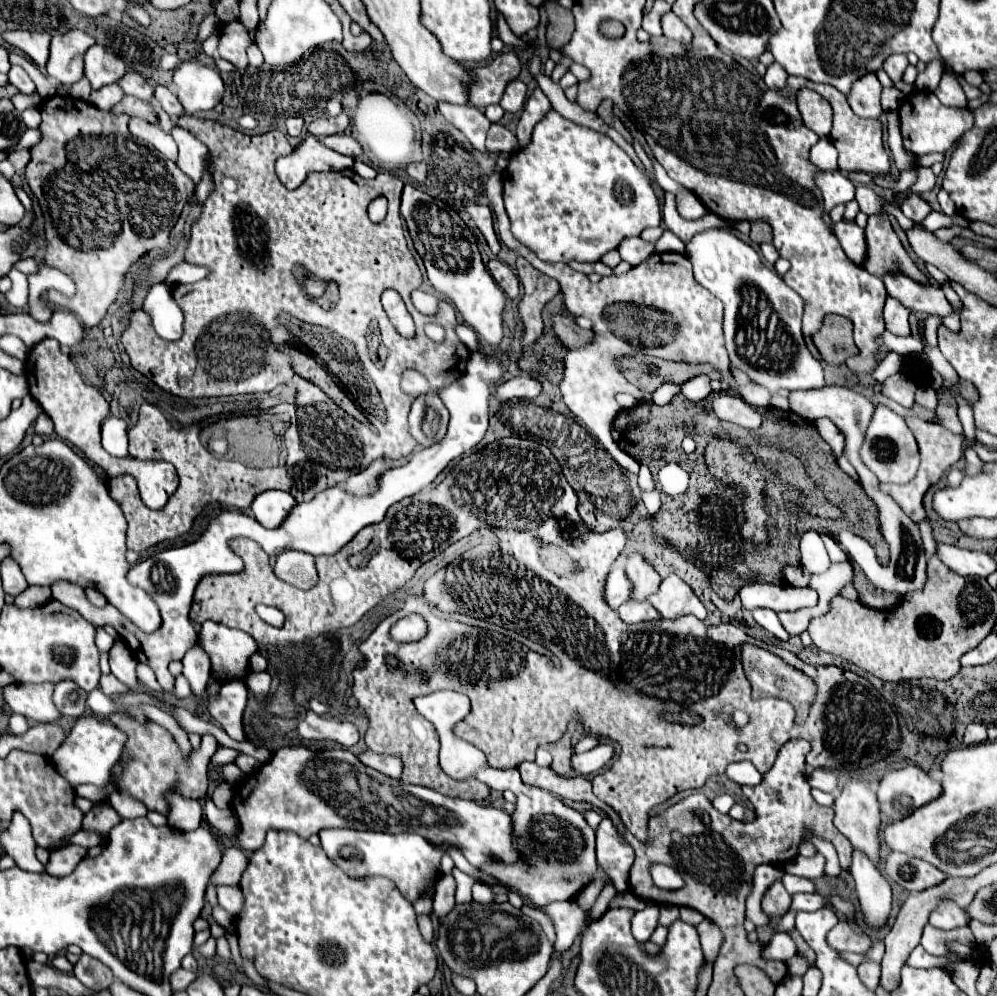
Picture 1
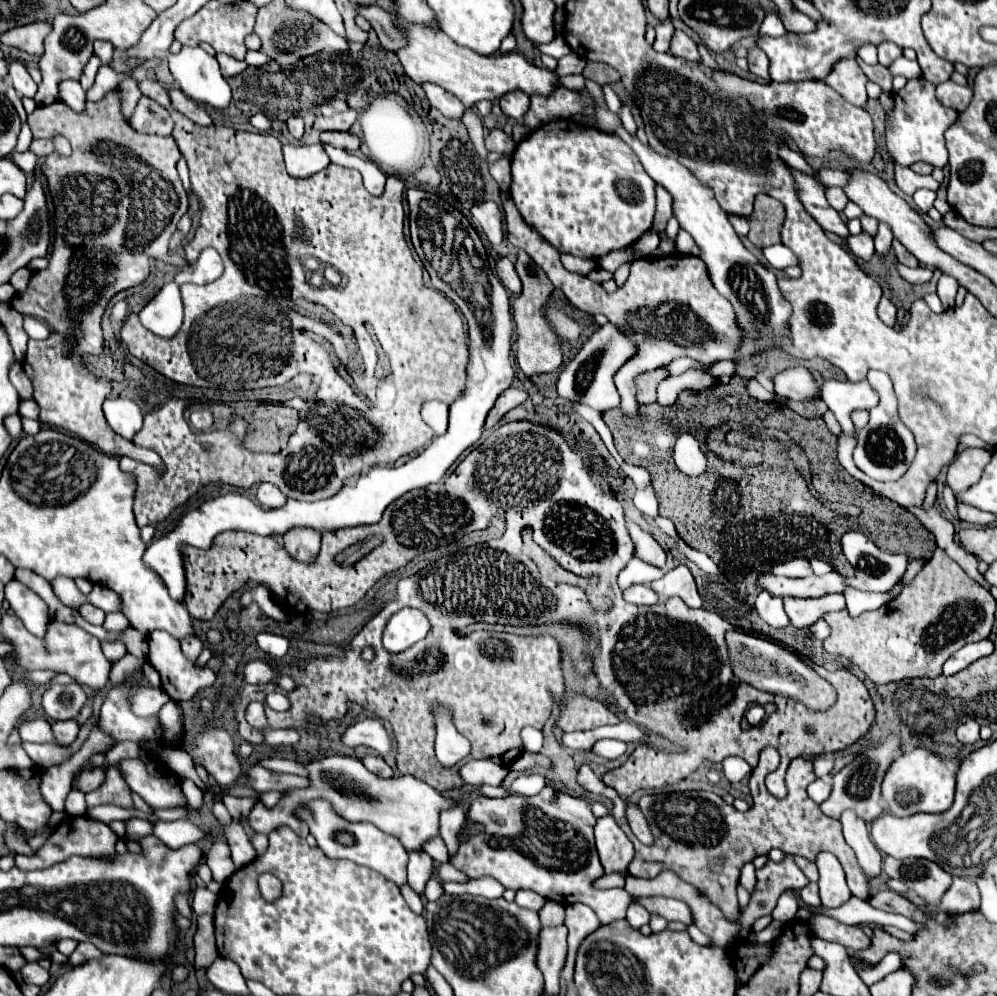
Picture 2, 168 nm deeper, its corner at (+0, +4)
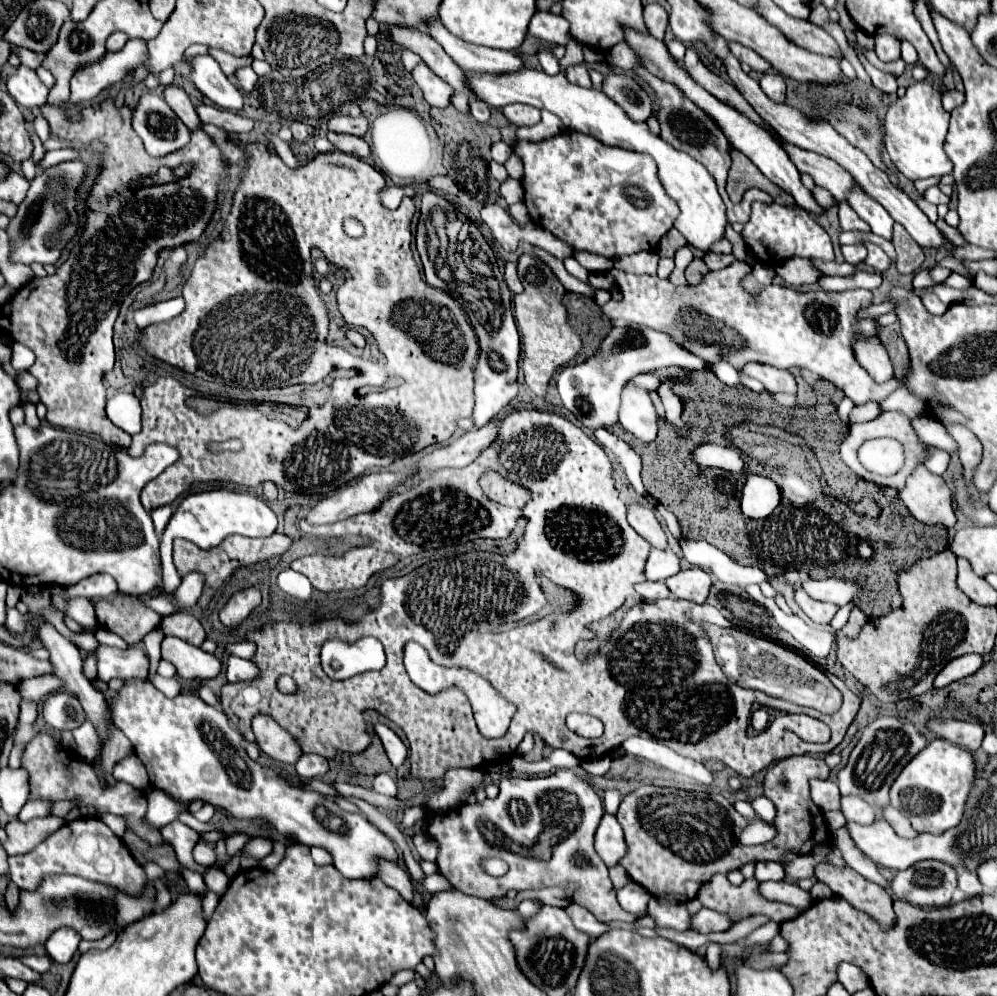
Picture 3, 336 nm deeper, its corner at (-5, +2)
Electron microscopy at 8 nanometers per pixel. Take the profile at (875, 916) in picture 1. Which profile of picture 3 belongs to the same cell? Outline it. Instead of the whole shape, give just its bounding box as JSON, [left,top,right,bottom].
[841,796,875,824]

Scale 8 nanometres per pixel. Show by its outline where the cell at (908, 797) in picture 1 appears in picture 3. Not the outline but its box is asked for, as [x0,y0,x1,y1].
[891,738,977,834]

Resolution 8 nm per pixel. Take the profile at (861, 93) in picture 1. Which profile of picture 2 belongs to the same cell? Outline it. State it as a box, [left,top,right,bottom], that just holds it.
[824,58,868,108]

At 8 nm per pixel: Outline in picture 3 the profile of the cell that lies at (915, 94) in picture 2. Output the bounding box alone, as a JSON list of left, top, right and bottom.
[885,82,953,180]

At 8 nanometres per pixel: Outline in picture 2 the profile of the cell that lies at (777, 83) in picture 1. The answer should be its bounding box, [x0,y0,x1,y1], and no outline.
[748,48,770,82]

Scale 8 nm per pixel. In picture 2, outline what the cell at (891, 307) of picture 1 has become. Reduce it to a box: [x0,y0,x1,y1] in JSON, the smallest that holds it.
[878,296,898,328]

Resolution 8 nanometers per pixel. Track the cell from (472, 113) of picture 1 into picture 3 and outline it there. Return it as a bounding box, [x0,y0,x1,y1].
[411,62,453,108]

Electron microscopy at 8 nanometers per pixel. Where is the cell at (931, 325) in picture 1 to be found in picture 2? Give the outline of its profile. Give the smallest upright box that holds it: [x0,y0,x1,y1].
[938,276,958,310]

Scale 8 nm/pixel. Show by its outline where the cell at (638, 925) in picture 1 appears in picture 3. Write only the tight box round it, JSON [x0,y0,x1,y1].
[617,882,651,914]

